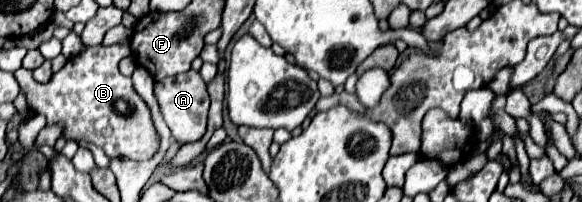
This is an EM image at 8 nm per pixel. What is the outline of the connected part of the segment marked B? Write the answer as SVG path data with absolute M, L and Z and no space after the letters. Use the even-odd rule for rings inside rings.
M96 45L68 59L68 63L44 85L36 83L32 79L32 71L26 69L18 69L16 77L20 87L26 91L28 107L40 115L46 115L48 125L64 121L66 139L90 141L102 147L110 159L126 157L134 161L146 161L158 151L160 141L148 105L134 91L132 79L118 71L120 59L128 55L128 45Z

